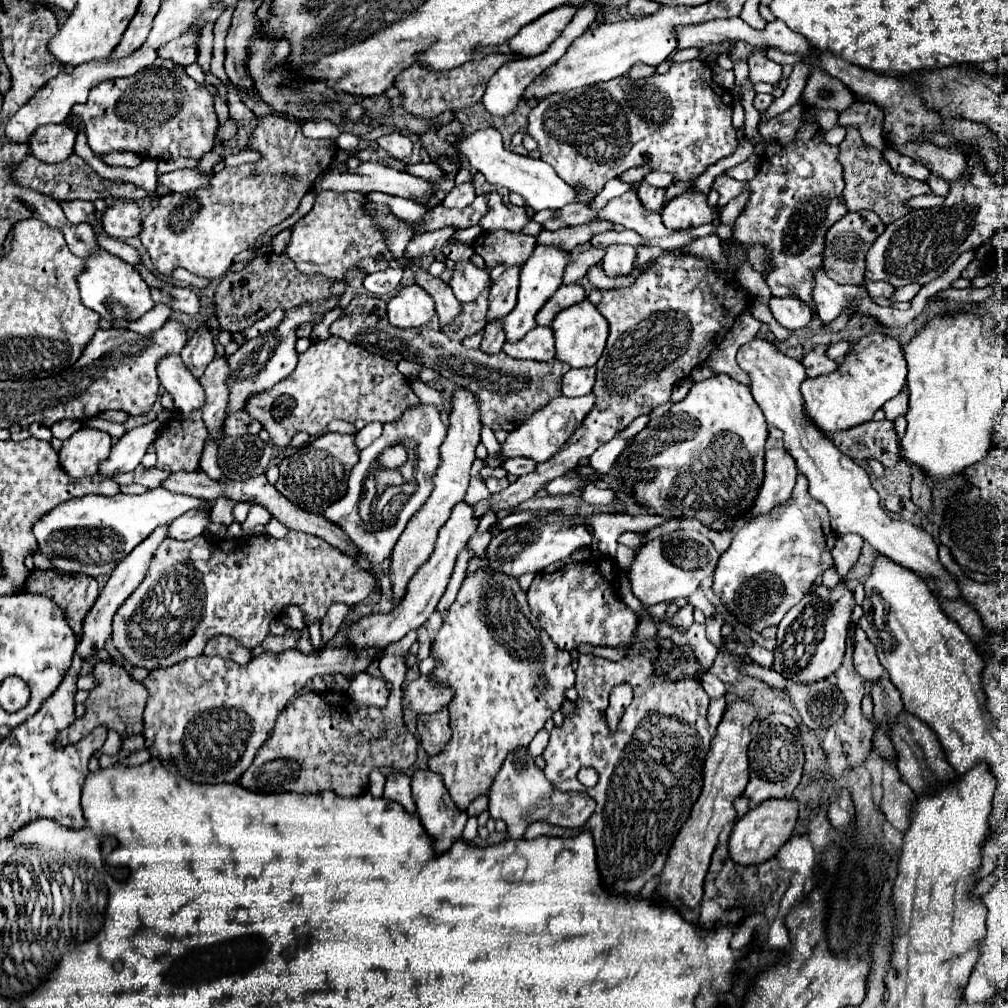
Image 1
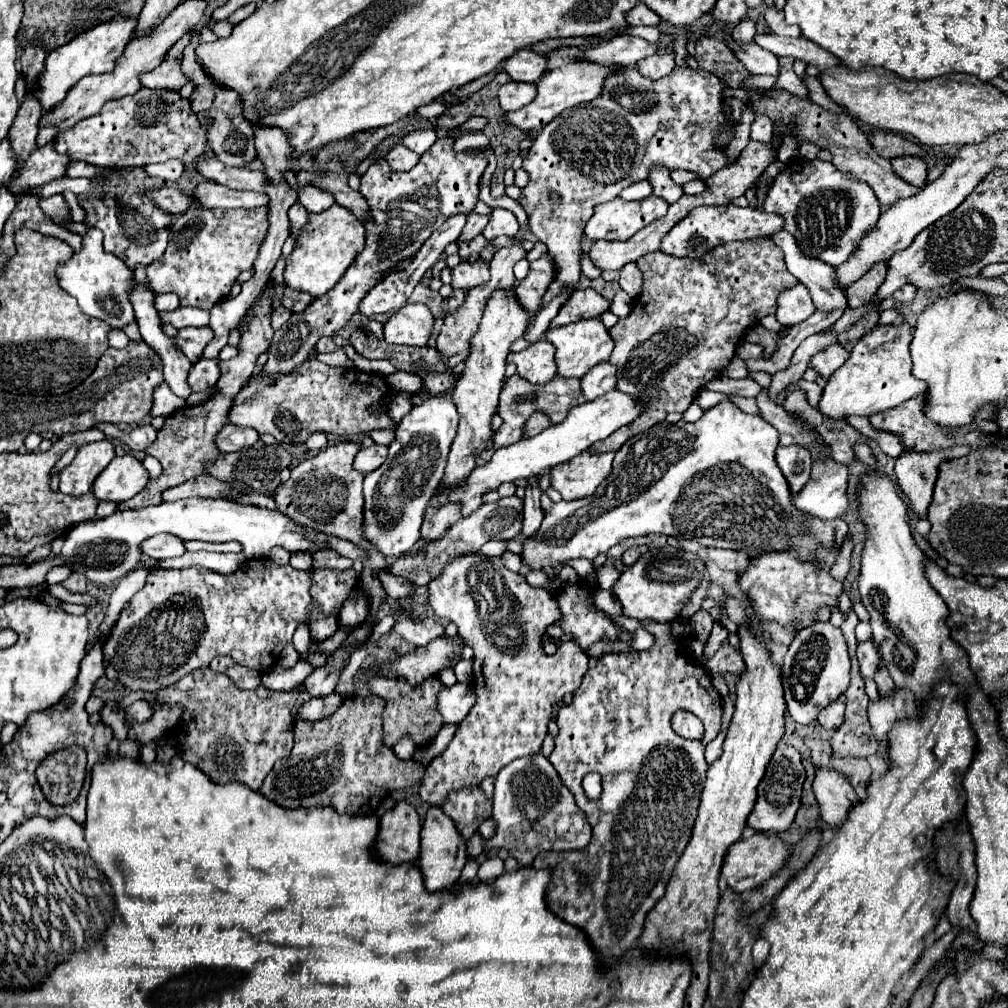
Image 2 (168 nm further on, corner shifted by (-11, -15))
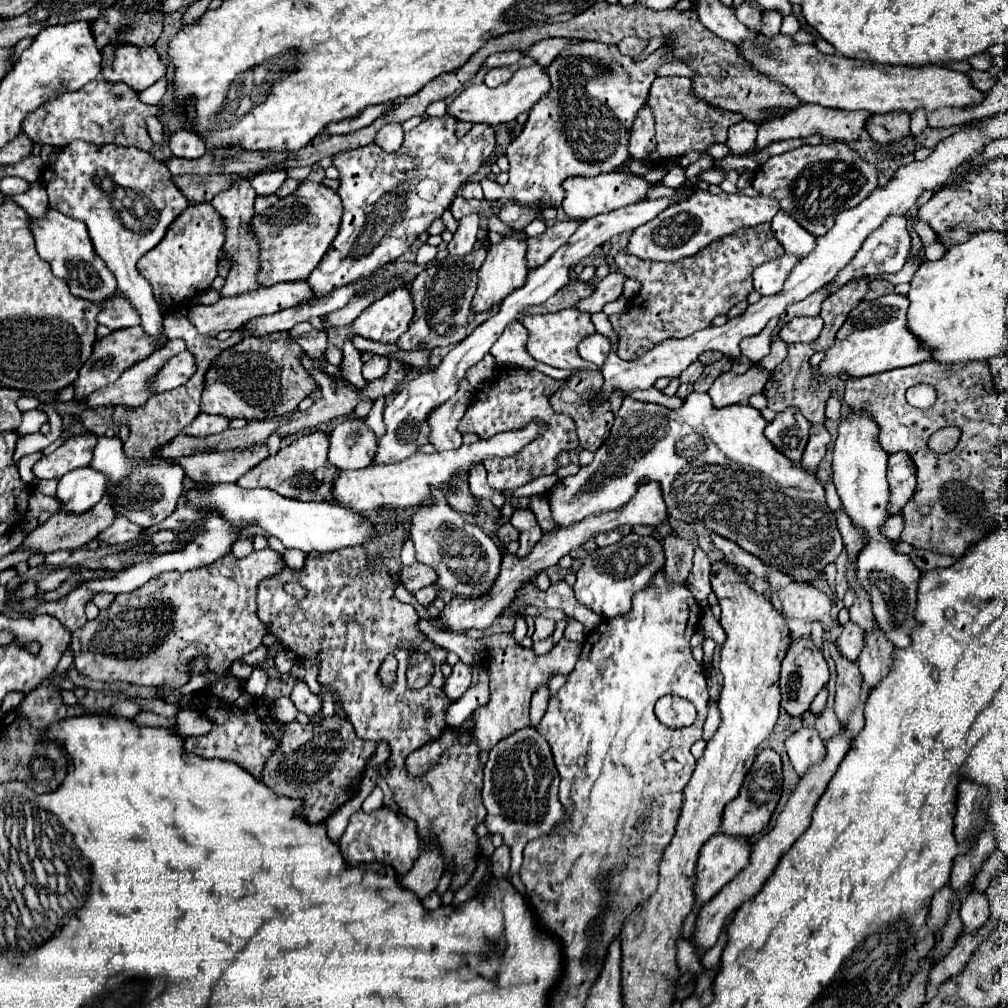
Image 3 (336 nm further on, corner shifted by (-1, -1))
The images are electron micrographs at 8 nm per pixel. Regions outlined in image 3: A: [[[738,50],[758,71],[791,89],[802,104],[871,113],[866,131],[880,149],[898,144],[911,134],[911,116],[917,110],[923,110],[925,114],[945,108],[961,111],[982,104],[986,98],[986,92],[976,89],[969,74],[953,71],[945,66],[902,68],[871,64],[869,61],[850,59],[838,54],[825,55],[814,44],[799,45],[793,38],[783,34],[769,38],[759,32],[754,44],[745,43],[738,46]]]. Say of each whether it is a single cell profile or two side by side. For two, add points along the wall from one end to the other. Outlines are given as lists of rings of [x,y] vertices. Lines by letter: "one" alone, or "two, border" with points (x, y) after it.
A: two, border (871, 114), (902, 111), (910, 116)

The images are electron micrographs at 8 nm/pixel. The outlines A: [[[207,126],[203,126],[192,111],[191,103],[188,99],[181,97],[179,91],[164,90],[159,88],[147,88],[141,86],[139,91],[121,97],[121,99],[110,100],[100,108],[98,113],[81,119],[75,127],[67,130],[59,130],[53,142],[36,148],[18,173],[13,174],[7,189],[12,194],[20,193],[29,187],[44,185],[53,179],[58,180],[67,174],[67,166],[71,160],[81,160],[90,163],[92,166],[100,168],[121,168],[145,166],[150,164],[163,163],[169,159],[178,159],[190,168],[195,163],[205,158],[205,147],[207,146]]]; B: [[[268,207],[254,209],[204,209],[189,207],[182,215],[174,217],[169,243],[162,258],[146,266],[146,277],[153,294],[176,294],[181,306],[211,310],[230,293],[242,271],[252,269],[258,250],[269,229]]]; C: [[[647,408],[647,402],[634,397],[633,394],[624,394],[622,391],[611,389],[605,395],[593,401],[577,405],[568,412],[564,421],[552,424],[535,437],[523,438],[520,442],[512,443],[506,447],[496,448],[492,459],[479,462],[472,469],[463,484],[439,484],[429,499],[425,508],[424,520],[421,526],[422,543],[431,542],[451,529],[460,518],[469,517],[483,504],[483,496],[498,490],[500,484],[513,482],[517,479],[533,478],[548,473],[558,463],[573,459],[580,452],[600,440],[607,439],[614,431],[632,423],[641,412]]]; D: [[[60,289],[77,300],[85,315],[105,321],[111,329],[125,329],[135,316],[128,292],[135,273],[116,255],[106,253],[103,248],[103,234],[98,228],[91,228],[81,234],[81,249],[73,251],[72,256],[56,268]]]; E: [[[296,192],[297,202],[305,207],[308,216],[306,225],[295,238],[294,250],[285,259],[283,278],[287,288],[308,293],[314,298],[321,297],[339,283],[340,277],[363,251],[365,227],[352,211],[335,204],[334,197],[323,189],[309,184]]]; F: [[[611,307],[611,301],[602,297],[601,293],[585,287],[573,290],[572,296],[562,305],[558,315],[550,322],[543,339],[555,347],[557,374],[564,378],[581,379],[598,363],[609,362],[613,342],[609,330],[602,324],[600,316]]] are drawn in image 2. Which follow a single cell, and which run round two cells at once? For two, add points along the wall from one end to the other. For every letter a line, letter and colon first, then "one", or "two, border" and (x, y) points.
A: two, border (53, 142), (53, 147), (57, 151), (66, 154), (71, 159)
B: one
C: two, border (426, 507), (436, 507), (448, 502), (455, 503), (459, 507), (461, 517)
D: one
E: two, border (335, 204), (320, 212), (308, 213)
F: two, border (598, 318), (585, 318), (550, 328)

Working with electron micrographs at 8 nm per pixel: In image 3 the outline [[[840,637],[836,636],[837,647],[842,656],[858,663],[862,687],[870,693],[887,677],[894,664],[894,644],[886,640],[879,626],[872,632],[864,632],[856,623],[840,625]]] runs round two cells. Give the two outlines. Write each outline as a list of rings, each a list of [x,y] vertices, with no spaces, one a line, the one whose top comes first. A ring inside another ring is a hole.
[[[852,620],[845,625],[840,625],[839,630],[842,630],[842,633],[840,633],[840,637],[836,636],[835,639],[841,655],[849,661],[857,662],[864,645],[864,630]]]
[[[879,626],[872,632],[865,632],[864,645],[857,659],[862,677],[862,687],[870,693],[878,683],[887,677],[894,664],[894,644],[886,640]]]

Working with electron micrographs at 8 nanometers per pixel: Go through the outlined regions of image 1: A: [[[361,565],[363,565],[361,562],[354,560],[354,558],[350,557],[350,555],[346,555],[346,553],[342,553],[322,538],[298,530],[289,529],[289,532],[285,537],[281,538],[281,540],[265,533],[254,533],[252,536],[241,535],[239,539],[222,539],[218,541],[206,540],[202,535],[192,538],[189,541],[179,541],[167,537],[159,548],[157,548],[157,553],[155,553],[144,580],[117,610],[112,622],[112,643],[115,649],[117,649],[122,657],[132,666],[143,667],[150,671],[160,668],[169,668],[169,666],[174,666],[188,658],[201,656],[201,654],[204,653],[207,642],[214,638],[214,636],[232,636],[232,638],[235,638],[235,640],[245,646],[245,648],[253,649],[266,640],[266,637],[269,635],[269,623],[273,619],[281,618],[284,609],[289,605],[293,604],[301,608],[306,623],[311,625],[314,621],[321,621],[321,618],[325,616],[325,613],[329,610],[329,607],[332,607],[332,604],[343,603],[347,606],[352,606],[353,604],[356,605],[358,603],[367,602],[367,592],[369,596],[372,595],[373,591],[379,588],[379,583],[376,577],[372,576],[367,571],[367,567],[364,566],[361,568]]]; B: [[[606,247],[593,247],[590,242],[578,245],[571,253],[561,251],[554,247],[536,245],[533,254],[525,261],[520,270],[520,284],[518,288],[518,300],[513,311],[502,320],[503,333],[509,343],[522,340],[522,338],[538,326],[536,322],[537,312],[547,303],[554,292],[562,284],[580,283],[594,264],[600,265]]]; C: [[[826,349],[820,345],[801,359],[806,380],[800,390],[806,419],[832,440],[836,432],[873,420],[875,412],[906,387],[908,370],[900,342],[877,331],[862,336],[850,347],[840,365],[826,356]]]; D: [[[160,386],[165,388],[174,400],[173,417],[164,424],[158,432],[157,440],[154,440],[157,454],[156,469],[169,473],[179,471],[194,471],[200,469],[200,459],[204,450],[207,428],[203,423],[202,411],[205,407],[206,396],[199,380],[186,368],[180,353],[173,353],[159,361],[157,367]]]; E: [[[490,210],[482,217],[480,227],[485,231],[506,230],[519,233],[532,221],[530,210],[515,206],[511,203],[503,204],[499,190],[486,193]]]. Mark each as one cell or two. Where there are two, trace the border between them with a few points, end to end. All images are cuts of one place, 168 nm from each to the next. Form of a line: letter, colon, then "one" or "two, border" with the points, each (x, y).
A: one
B: two, border (570, 253), (568, 262), (562, 271), (562, 283)
C: two, border (838, 365), (833, 371), (826, 374), (806, 377)
D: two, border (173, 410), (187, 419), (194, 411), (201, 411)
E: one

